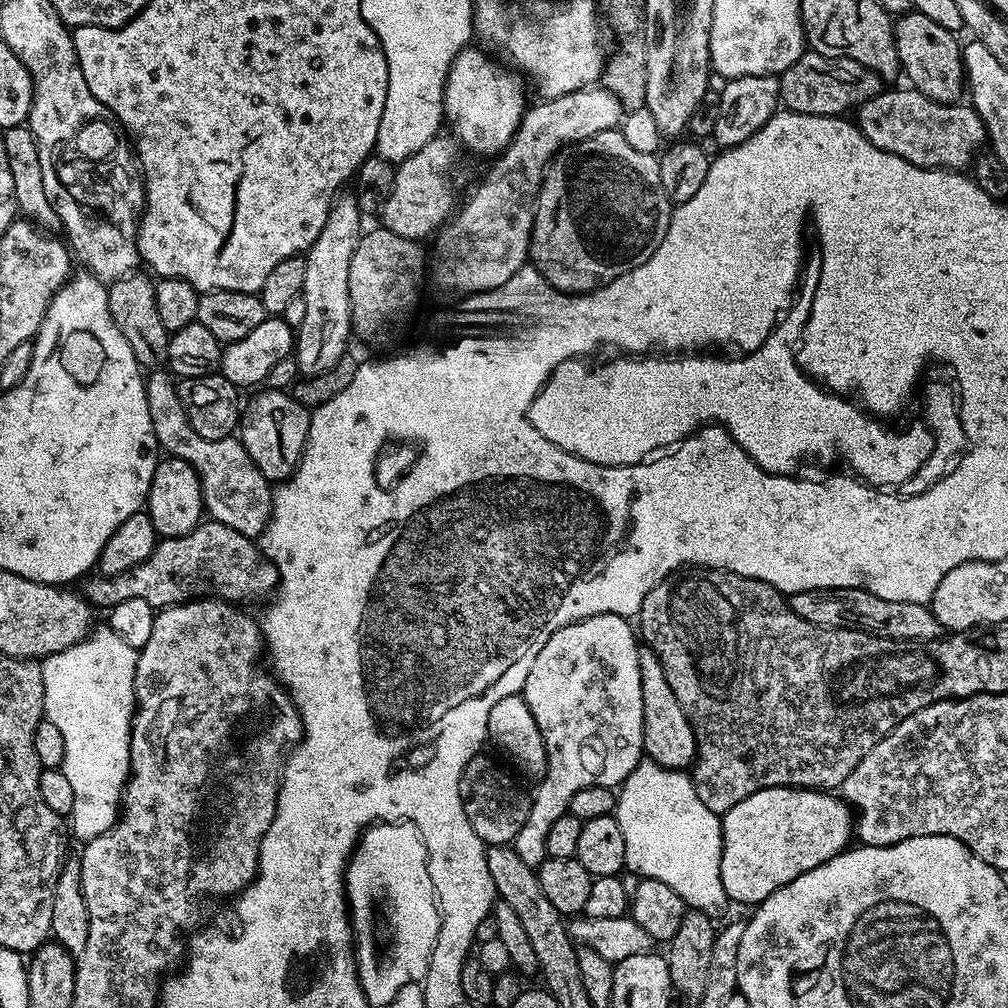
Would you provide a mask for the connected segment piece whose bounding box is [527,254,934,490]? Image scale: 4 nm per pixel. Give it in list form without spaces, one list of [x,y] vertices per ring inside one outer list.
[[[812,254],[805,259],[802,265],[802,275],[798,281],[798,291],[795,293],[790,307],[784,314],[786,315],[785,318],[783,315],[783,318],[777,323],[776,327],[768,333],[767,339],[761,341],[759,348],[753,349],[749,354],[742,354],[740,355],[742,357],[734,360],[723,360],[720,357],[723,355],[720,354],[644,354],[641,356],[636,354],[620,354],[615,357],[617,360],[608,360],[605,364],[587,364],[589,361],[584,358],[563,360],[550,374],[550,378],[540,387],[539,394],[534,398],[534,402],[528,408],[527,418],[534,426],[534,430],[538,430],[538,434],[542,434],[542,438],[546,438],[546,442],[554,442],[554,446],[558,446],[562,450],[566,450],[575,456],[580,456],[586,462],[603,464],[605,468],[636,466],[636,463],[643,456],[648,456],[658,448],[664,448],[667,444],[674,444],[678,440],[684,439],[691,432],[698,431],[703,424],[716,424],[712,426],[719,426],[727,435],[731,436],[733,442],[758,467],[767,472],[774,473],[775,476],[791,476],[797,471],[795,468],[799,464],[806,463],[807,460],[813,460],[816,464],[832,464],[835,460],[844,460],[845,466],[848,467],[845,469],[849,473],[855,474],[864,483],[871,484],[873,488],[879,488],[881,490],[899,489],[900,485],[904,484],[910,478],[914,478],[914,474],[918,474],[918,470],[922,470],[926,458],[930,458],[930,454],[934,450],[932,432],[923,423],[912,424],[909,428],[902,429],[901,432],[896,428],[887,428],[884,425],[887,423],[883,419],[873,416],[871,412],[865,410],[859,403],[845,398],[841,393],[833,392],[817,384],[807,372],[803,372],[796,364],[794,349],[801,339],[804,331],[804,323],[808,320],[808,315],[812,313],[812,299],[816,293],[816,287],[819,281],[820,258],[819,255]]]

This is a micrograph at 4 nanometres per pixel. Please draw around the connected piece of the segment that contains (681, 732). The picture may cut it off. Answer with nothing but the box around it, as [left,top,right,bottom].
[638,650,696,769]

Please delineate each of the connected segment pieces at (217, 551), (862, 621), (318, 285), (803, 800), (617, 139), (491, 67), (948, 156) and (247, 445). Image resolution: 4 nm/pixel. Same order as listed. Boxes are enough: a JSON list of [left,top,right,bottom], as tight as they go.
[[82,518,280,610],[787,588,942,640],[294,194,362,377],[721,788,854,905],[528,130,673,292],[444,46,526,158],[858,86,985,170],[238,387,312,482]]

